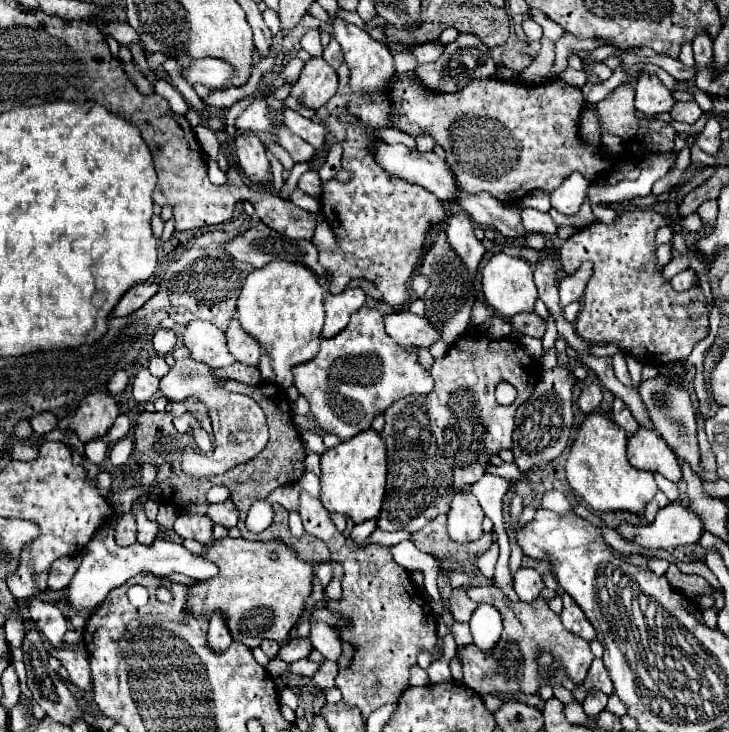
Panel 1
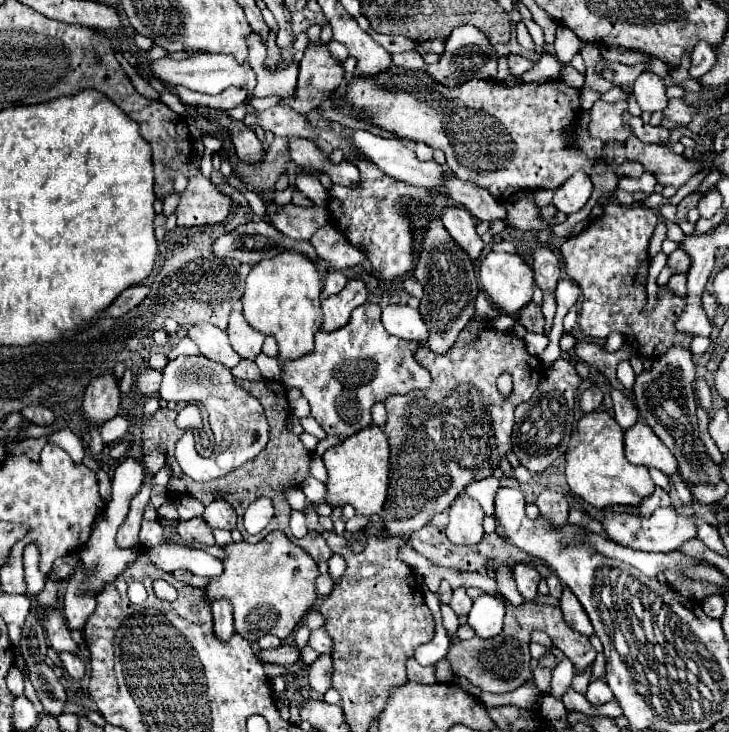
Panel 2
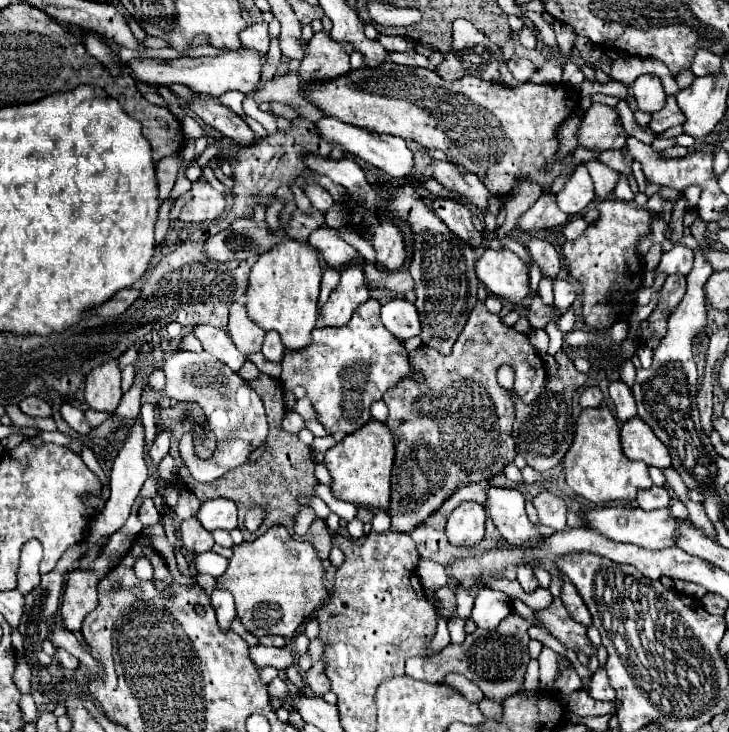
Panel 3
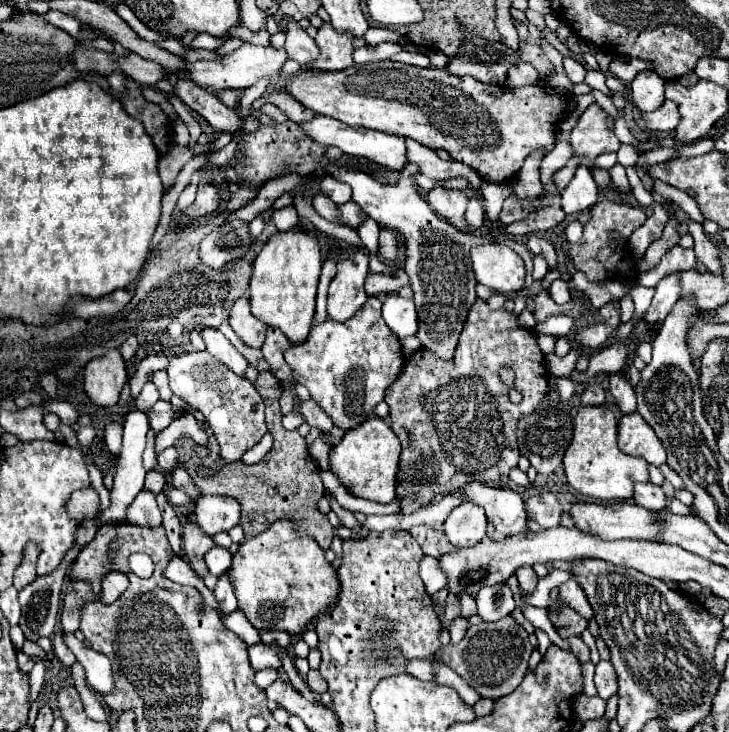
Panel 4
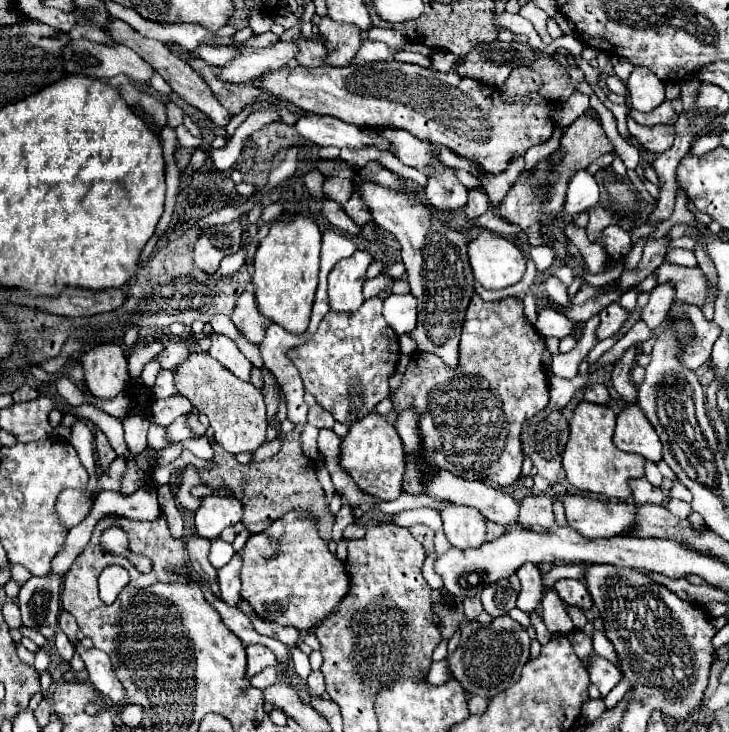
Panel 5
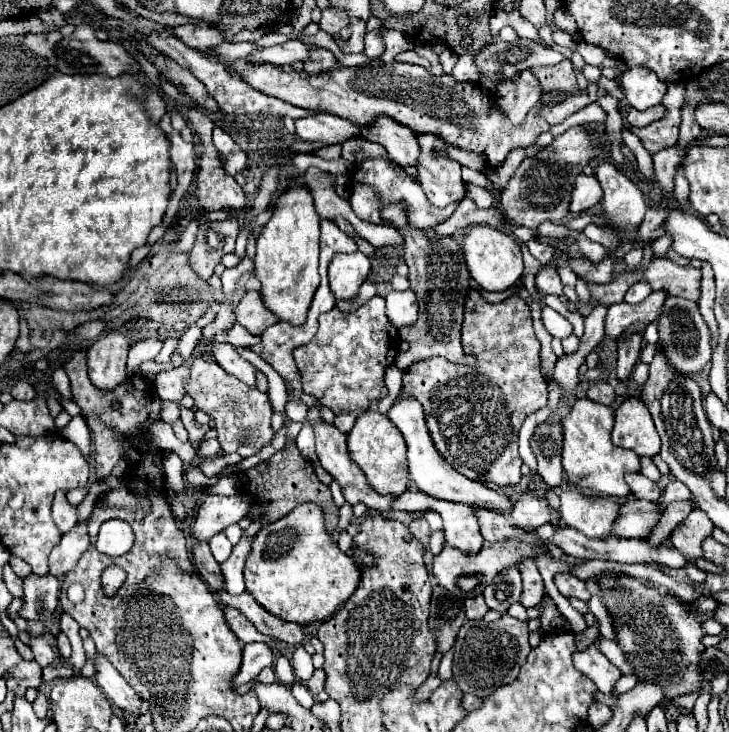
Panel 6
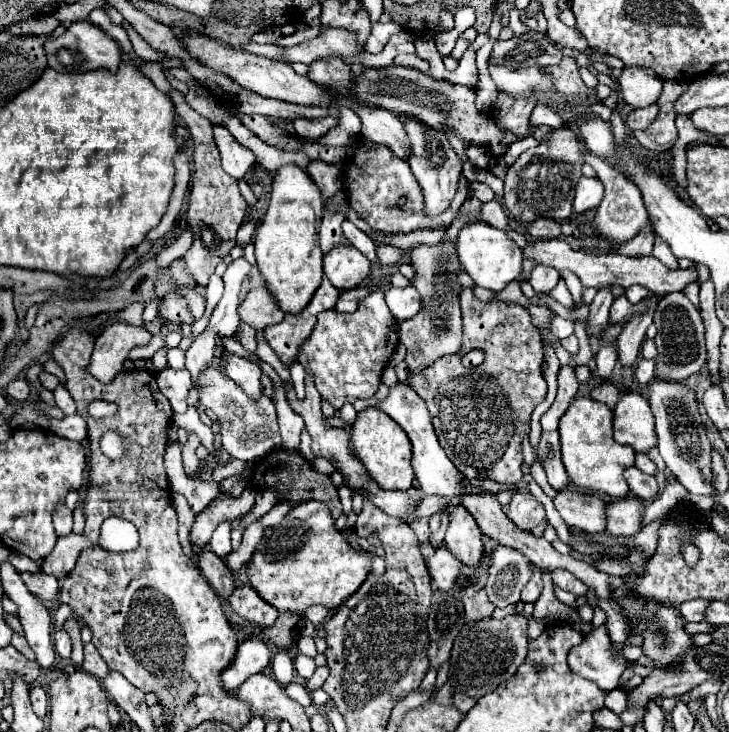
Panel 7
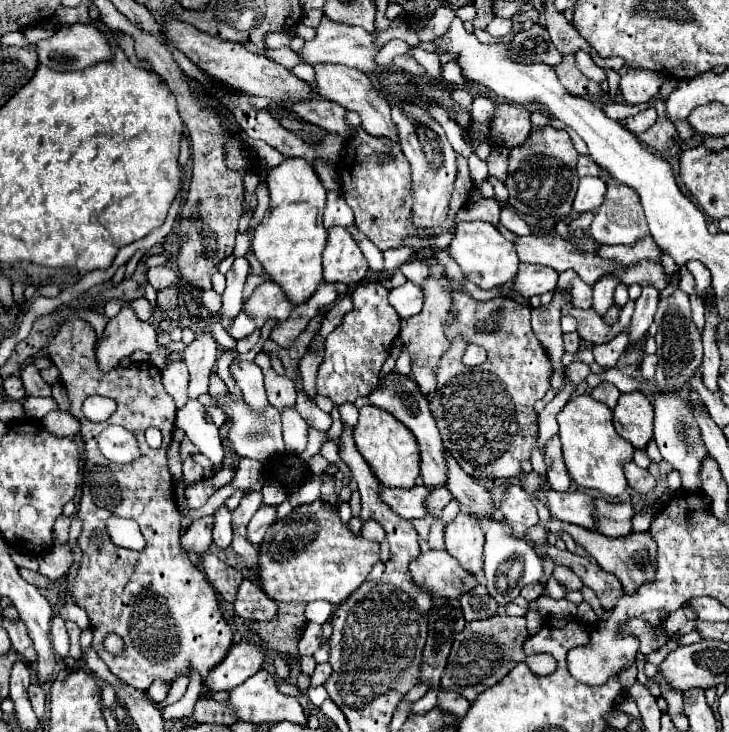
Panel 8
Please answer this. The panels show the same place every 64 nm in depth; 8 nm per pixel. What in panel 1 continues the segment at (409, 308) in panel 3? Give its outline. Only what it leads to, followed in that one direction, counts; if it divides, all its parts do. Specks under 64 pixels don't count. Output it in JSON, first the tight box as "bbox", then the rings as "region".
{"bbox":[384,310,438,348],"region":[[[410,310],[390,314],[384,318],[384,322],[386,334],[402,348],[430,348],[434,342],[438,342],[438,328]]]}

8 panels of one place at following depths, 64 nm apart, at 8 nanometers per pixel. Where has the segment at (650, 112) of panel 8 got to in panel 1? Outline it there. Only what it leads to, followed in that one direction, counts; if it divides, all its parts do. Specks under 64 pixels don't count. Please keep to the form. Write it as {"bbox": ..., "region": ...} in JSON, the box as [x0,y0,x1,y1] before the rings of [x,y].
{"bbox":[670,102,702,124],"region":[[[676,102],[670,116],[678,122],[686,122],[686,124],[694,124],[700,116],[702,116],[702,110],[696,102]]]}

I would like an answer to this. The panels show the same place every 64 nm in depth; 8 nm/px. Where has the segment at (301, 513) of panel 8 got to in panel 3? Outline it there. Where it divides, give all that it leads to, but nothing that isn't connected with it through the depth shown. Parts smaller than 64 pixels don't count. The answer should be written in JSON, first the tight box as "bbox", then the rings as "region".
{"bbox":[216,526,328,638],"region":[[[274,526],[272,530],[268,530],[254,542],[242,542],[242,544],[234,546],[232,550],[234,550],[234,554],[228,560],[226,572],[216,580],[216,588],[226,588],[234,596],[236,616],[250,634],[254,634],[258,638],[270,636],[270,634],[292,638],[296,634],[298,626],[326,602],[328,592],[322,584],[322,578],[326,572],[322,568],[320,558],[316,556],[314,548],[308,542],[292,540],[292,536],[288,534],[288,530],[284,526]]]}

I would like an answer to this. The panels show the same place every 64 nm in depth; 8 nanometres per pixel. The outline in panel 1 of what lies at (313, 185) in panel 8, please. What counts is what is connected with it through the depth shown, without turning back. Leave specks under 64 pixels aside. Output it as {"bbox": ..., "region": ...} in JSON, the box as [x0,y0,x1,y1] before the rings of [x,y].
{"bbox":[236,260,324,390],"region":[[[276,260],[260,270],[252,270],[242,286],[236,302],[236,314],[242,330],[246,330],[270,356],[276,384],[288,390],[294,382],[292,368],[308,362],[318,354],[320,332],[324,324],[324,290],[318,278],[302,264]]]}

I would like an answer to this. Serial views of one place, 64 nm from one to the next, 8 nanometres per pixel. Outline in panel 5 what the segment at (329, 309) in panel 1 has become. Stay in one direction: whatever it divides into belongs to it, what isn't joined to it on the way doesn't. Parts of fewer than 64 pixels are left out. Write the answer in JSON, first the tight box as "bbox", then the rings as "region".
{"bbox":[328,252,372,312],"region":[[[356,252],[350,258],[340,260],[328,276],[328,300],[334,312],[356,312],[362,302],[362,284],[366,280],[366,268],[370,266],[372,256],[368,252]]]}

